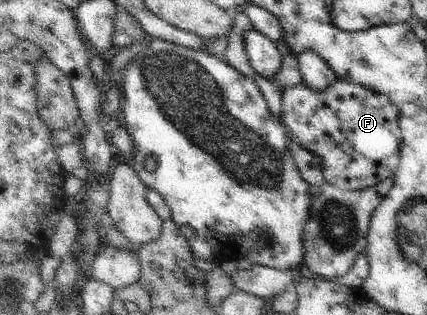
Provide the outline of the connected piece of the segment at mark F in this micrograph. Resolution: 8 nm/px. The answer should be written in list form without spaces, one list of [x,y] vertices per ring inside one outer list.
[[[339,79],[331,88],[322,90],[321,92],[312,89],[306,82],[295,88],[287,88],[283,91],[283,120],[288,125],[295,139],[301,143],[309,152],[314,152],[323,159],[323,173],[327,183],[333,186],[341,187],[345,190],[365,190],[383,183],[389,177],[396,178],[401,168],[401,145],[402,145],[402,130],[401,130],[401,107],[385,93],[375,92],[373,89],[362,84],[355,84],[351,81]]]

